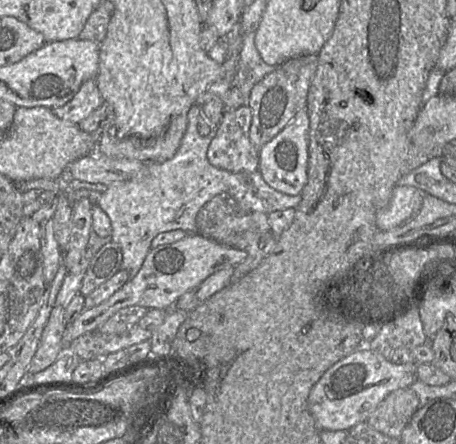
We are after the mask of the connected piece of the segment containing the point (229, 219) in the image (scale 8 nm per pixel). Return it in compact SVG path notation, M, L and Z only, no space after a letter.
M222 193L211 199L197 214L197 233L225 246L233 246L239 236L246 232L269 232L268 214L252 212L248 214L238 214L236 200L227 193Z

